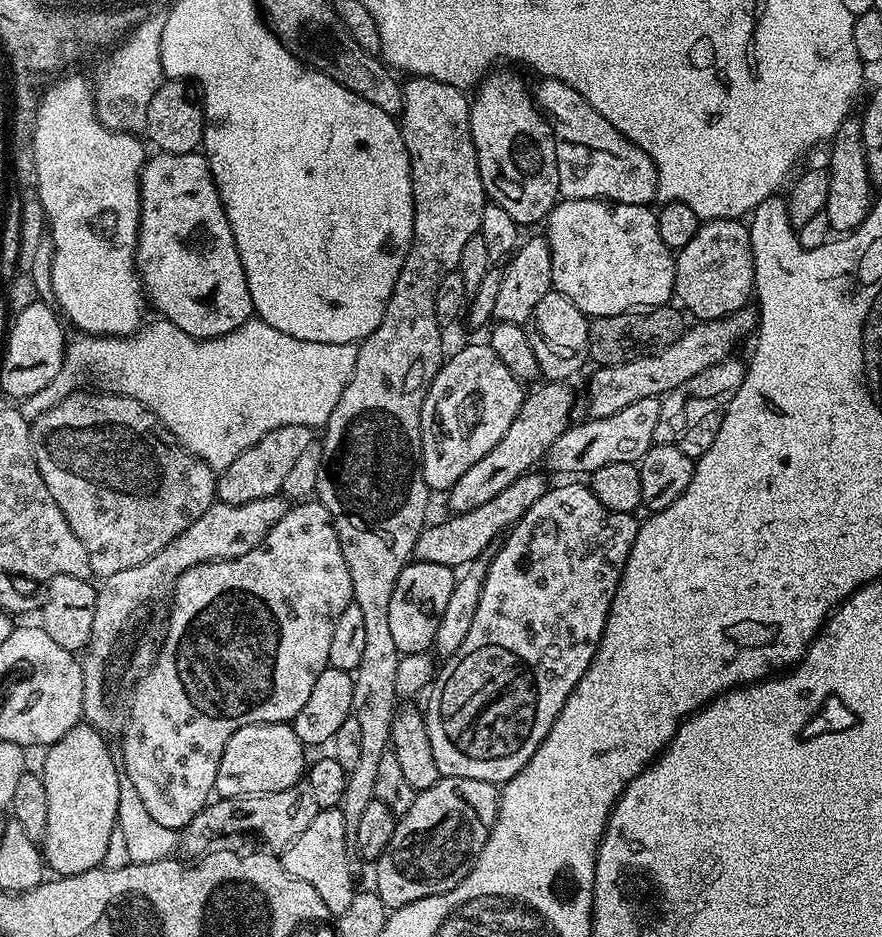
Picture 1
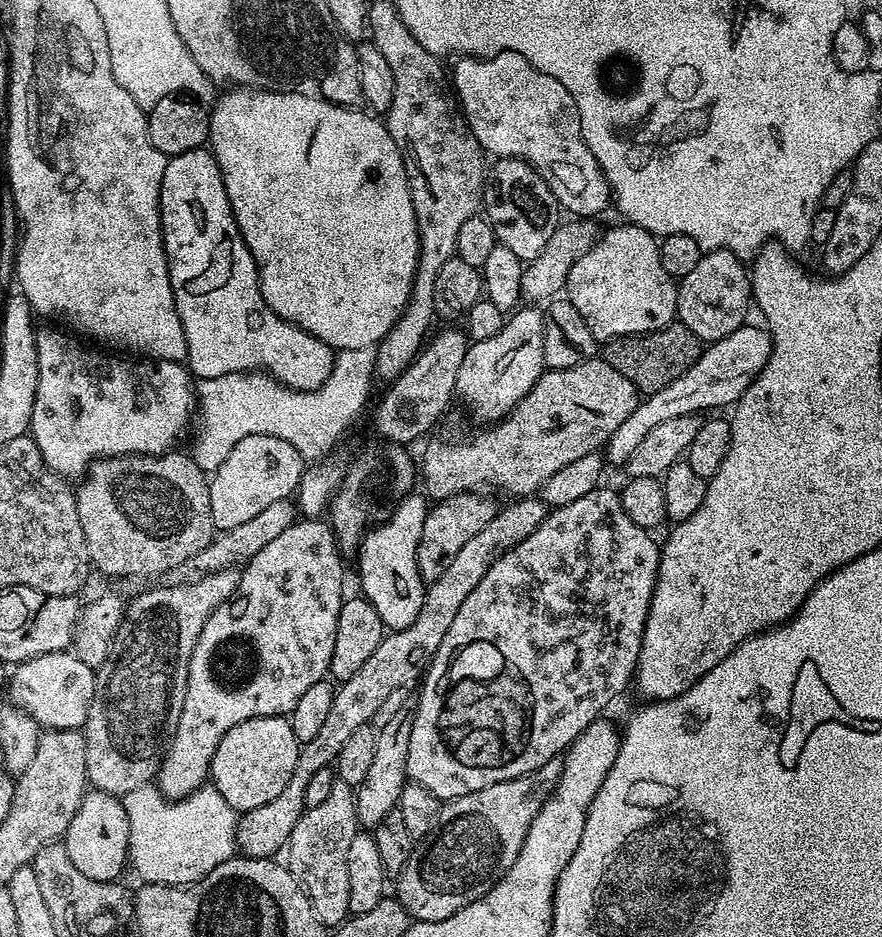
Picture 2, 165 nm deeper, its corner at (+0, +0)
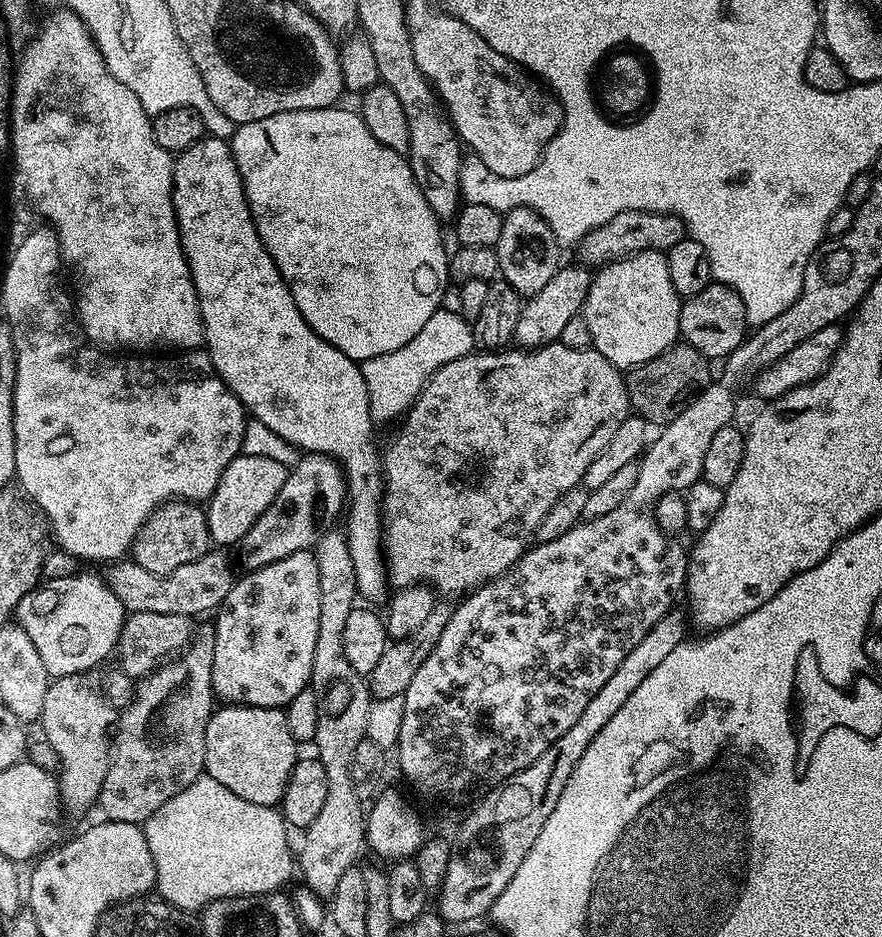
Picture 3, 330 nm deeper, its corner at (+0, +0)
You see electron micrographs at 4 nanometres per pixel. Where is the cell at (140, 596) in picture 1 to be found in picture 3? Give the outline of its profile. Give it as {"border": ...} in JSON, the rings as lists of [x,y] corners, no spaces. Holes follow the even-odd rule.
{"border":[[[208,622],[195,629],[191,644],[179,653],[178,658],[173,658],[160,667],[155,668],[148,676],[143,677],[135,685],[134,695],[130,703],[119,713],[118,719],[114,725],[114,743],[112,744],[112,760],[108,763],[106,770],[106,778],[102,782],[102,790],[98,801],[98,808],[104,811],[103,815],[110,820],[118,822],[130,822],[131,824],[143,825],[144,821],[150,818],[150,814],[154,814],[154,810],[158,810],[158,806],[162,806],[166,802],[170,802],[170,798],[174,798],[174,794],[182,794],[182,790],[186,790],[186,786],[190,786],[190,782],[194,782],[204,772],[204,751],[206,750],[206,726],[210,722],[214,711],[214,697],[212,695],[212,671],[214,670],[214,642],[216,641],[216,625]]]}

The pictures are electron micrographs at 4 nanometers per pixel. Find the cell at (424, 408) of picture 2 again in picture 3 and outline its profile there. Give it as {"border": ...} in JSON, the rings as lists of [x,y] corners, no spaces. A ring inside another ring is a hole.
{"border":[[[301,455],[299,462],[291,465],[286,482],[282,482],[282,490],[278,490],[278,498],[266,506],[262,518],[258,518],[258,522],[254,522],[252,529],[240,539],[238,551],[241,569],[270,566],[270,562],[278,562],[278,558],[286,558],[286,554],[311,549],[335,525],[332,523],[345,508],[343,467],[330,456]]]}

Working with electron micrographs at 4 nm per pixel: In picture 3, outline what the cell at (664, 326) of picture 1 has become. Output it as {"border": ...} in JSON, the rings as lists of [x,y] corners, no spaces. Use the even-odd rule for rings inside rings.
{"border":[[[677,342],[658,358],[650,358],[650,362],[639,364],[627,373],[628,402],[635,415],[643,416],[652,426],[668,424],[684,409],[686,401],[693,400],[699,392],[713,383],[714,372],[711,372],[710,361],[689,344]],[[684,392],[684,397],[680,397]]]}

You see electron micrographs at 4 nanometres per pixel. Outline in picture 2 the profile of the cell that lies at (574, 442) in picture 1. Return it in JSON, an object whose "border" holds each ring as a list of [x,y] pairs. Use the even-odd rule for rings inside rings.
{"border":[[[745,326],[726,334],[720,340],[711,341],[701,351],[694,366],[686,370],[686,374],[674,378],[670,386],[662,386],[662,390],[647,393],[637,403],[630,418],[626,418],[626,422],[622,422],[618,430],[614,430],[614,434],[604,445],[602,455],[605,461],[609,465],[623,466],[630,458],[630,454],[634,454],[634,449],[646,438],[646,434],[650,434],[654,426],[659,426],[661,422],[667,422],[670,418],[708,414],[704,412],[710,411],[711,408],[735,405],[740,395],[752,385],[754,378],[766,366],[771,349],[772,336],[764,326],[760,328]]]}

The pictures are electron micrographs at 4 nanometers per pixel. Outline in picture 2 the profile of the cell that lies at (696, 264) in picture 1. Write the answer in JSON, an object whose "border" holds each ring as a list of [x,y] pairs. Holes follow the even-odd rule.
{"border":[[[704,252],[698,266],[690,270],[686,282],[678,288],[676,315],[702,342],[720,340],[726,334],[745,327],[744,311],[752,300],[752,286],[745,265],[732,252]]]}

